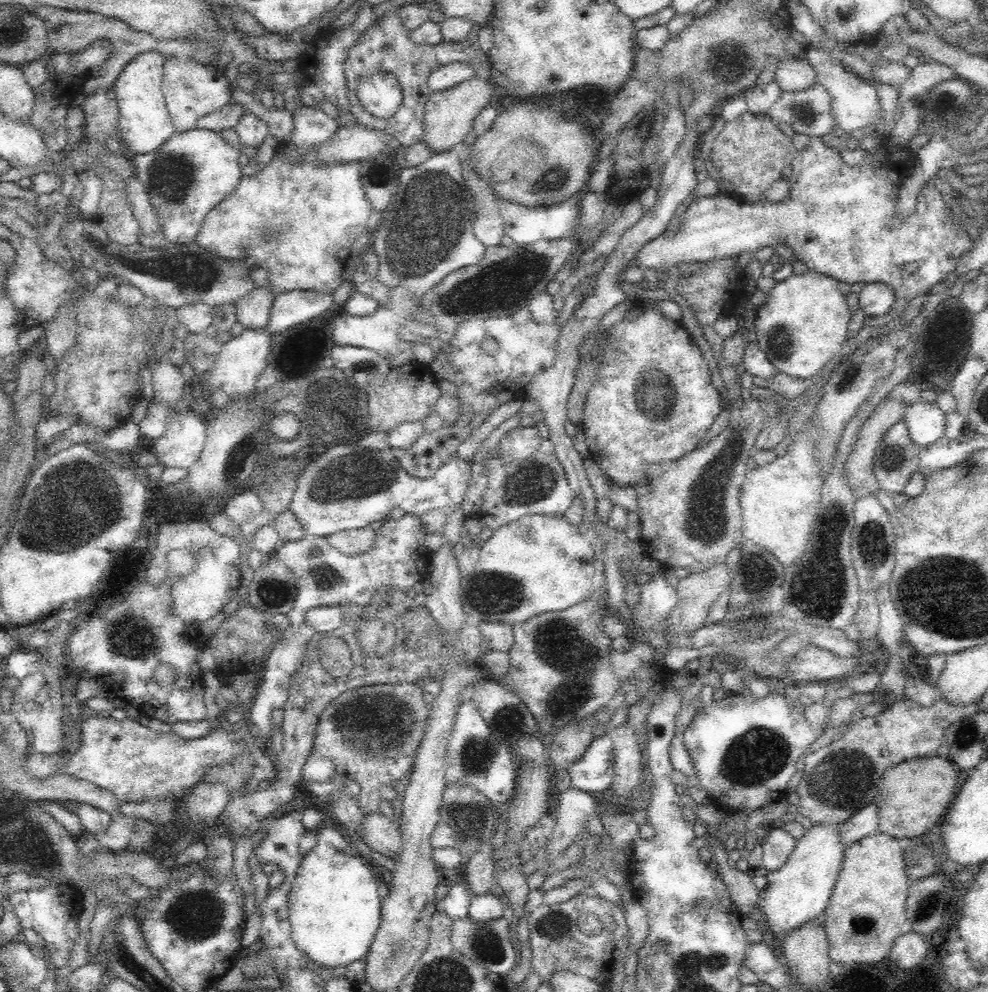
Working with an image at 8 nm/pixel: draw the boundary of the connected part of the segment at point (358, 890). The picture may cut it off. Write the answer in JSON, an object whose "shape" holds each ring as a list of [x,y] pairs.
{"shape":[[[314,830],[320,838],[304,856],[288,898],[288,920],[296,948],[324,968],[366,958],[382,922],[382,898],[372,864],[356,856],[336,830]]]}

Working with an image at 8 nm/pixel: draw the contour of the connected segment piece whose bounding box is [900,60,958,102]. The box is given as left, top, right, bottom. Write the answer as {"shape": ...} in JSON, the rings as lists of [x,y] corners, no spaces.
{"shape":[[[922,60],[910,74],[910,78],[900,88],[900,102],[904,100],[918,100],[928,90],[938,86],[946,80],[958,80],[958,74],[954,68],[946,64],[938,64],[934,60]]]}

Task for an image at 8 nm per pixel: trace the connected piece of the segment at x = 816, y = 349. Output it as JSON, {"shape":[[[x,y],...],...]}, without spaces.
{"shape":[[[808,272],[808,274],[792,274],[790,278],[778,282],[772,292],[768,292],[766,302],[756,308],[756,344],[760,350],[768,356],[772,366],[776,366],[778,372],[788,374],[790,378],[816,378],[818,372],[824,370],[824,366],[834,358],[842,354],[842,348],[848,340],[848,326],[850,326],[850,308],[848,298],[838,290],[838,282],[832,278],[826,278],[824,274]]]}

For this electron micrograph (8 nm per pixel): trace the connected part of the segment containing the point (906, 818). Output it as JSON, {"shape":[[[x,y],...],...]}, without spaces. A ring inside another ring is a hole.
{"shape":[[[912,758],[912,762],[900,762],[882,774],[876,806],[878,806],[878,832],[896,840],[920,838],[932,826],[936,826],[954,804],[958,770],[944,758]]]}

